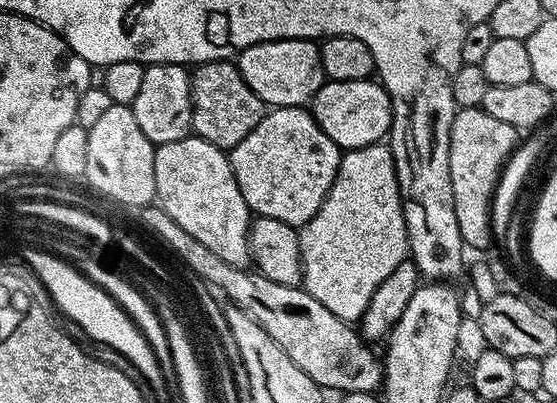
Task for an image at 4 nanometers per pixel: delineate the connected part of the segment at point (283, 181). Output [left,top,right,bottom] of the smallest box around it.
[227,105,343,227]

